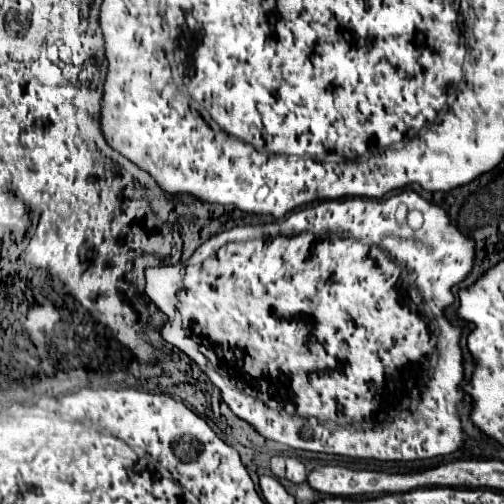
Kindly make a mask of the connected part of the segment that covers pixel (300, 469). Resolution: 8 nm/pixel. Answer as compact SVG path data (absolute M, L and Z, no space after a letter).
M287 457L287 475L285 477L293 483L303 483L307 479L307 469L299 459Z

